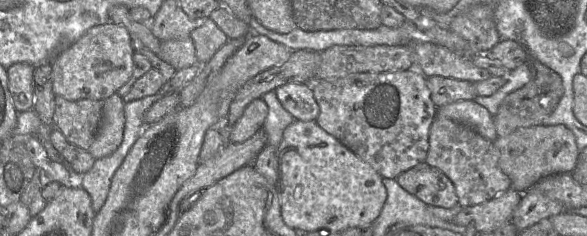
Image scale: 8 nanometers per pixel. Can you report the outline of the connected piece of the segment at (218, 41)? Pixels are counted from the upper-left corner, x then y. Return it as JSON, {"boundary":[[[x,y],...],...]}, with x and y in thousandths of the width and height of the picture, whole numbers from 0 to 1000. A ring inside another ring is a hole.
{"boundary":[[[359,76],[339,93],[339,106],[324,140],[324,161],[330,182],[339,271],[353,267],[390,169]]]}

